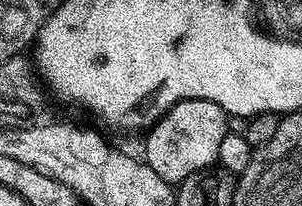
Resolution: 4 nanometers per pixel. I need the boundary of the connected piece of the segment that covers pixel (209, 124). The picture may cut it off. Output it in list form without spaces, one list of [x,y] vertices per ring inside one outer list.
[[[185,98],[182,102],[174,103],[147,131],[148,139],[144,142],[143,161],[147,162],[150,168],[154,168],[154,172],[158,172],[158,176],[162,176],[162,180],[173,184],[179,184],[182,180],[186,180],[186,176],[194,176],[194,172],[215,167],[218,147],[221,146],[225,136],[229,134],[228,116],[224,109],[210,100]]]

